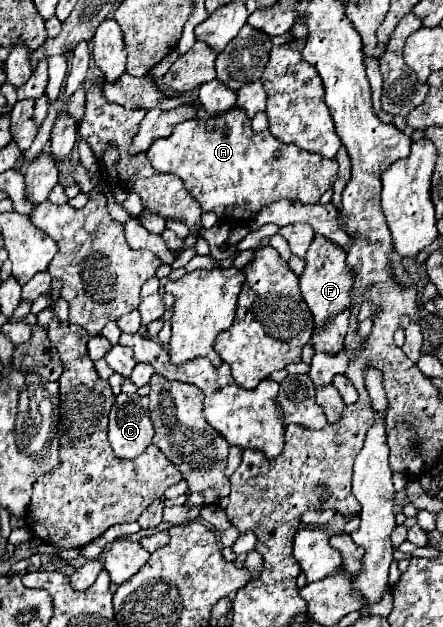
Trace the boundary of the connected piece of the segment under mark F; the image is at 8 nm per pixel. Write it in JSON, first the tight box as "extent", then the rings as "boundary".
{"extent":[299,235,355,327],"boundary":[[[315,235],[309,251],[307,251],[307,267],[303,271],[303,275],[299,277],[299,285],[301,285],[301,293],[305,303],[309,305],[313,319],[315,319],[315,327],[323,327],[327,319],[331,319],[333,315],[349,309],[351,305],[351,291],[353,291],[353,279],[355,279],[355,271],[351,271],[349,263],[347,263],[347,255],[345,249],[341,249],[339,245],[331,243],[327,237],[323,235]]]}

